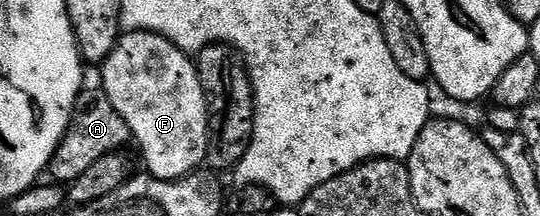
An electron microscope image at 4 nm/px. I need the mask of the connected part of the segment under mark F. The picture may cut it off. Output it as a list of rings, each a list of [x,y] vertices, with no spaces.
[[[131,30],[118,37],[111,56],[105,58],[100,70],[100,85],[111,104],[115,104],[115,112],[123,116],[132,141],[141,145],[141,158],[152,177],[164,182],[176,182],[178,178],[186,178],[206,165],[211,153],[211,111],[197,75],[196,61],[190,55],[171,44],[171,40],[149,30]]]

